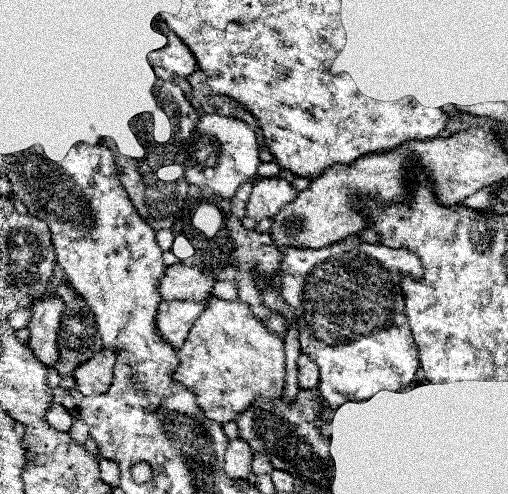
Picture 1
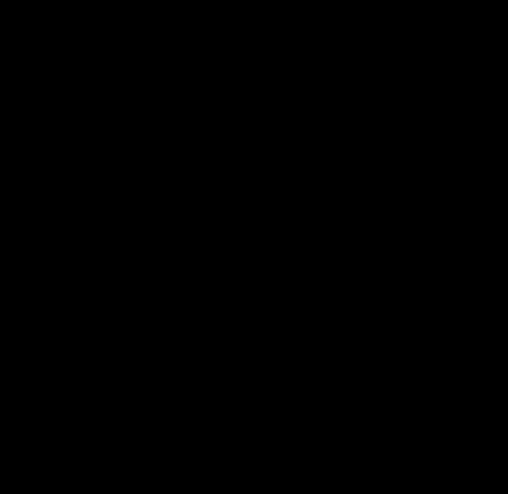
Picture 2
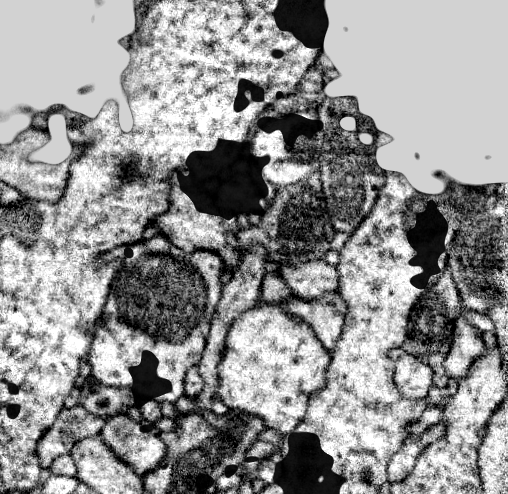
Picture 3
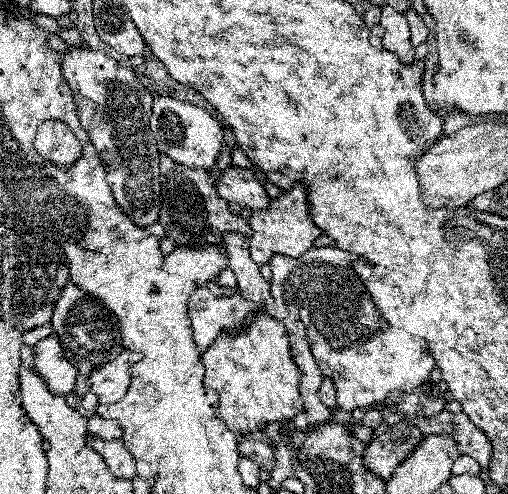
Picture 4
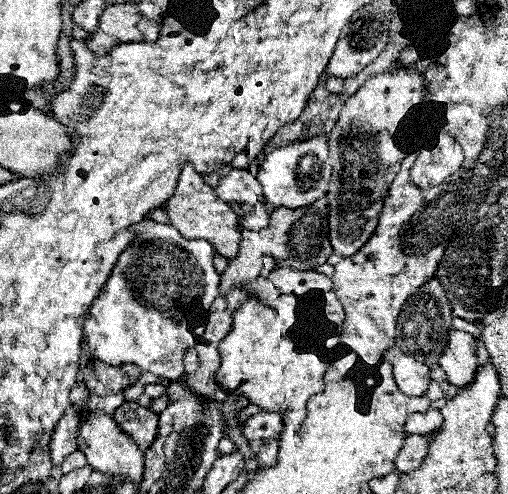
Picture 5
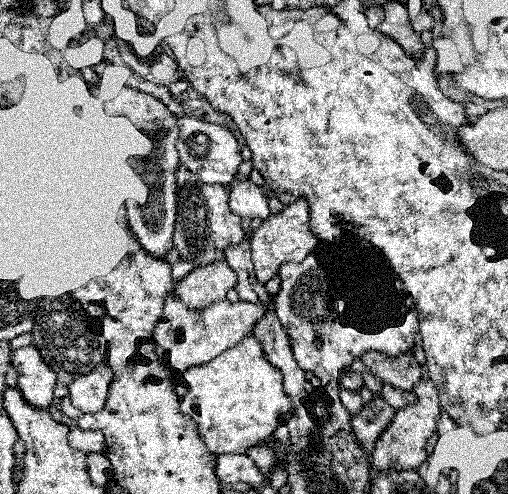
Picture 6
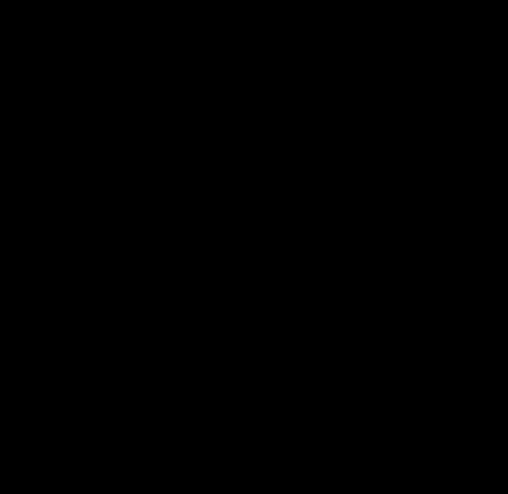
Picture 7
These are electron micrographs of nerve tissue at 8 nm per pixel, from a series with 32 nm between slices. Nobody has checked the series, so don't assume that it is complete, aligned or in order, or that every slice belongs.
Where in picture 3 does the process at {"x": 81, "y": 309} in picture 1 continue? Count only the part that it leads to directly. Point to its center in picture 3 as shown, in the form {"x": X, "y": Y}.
{"x": 430, "y": 327}

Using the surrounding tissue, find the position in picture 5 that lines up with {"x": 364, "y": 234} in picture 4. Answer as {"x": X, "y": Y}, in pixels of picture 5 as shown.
{"x": 118, "y": 204}

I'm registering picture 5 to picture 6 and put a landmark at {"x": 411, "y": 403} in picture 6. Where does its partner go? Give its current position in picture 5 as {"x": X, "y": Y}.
{"x": 97, "y": 406}

